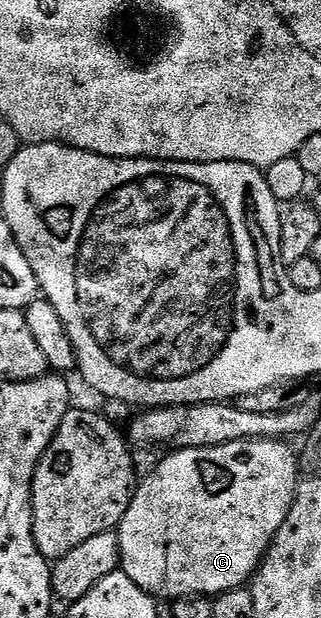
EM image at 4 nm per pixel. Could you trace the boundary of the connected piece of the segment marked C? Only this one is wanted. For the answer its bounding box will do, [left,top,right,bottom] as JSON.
[116,437,300,598]

